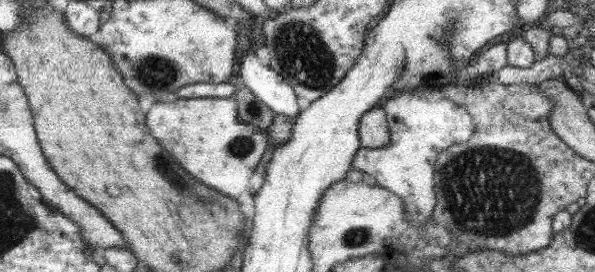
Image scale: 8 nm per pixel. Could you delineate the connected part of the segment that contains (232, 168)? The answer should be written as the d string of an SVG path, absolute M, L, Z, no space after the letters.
M234 97L156 103L147 113L147 126L184 171L192 171L196 179L234 200L246 191L254 167L268 147L266 132L240 119L239 103Z

